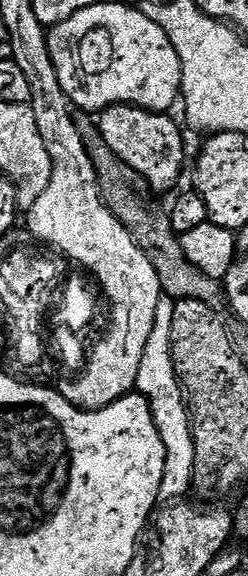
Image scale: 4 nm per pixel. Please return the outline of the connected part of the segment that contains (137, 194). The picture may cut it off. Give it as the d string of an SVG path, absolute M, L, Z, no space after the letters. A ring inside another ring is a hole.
M85 123L82 131L84 133L84 145L90 154L92 165L96 167L96 181L100 184L100 195L104 204L115 214L121 226L132 235L137 246L152 260L154 270L158 274L161 293L165 296L171 296L177 302L182 300L197 300L211 308L217 310L223 309L226 304L226 297L221 281L202 274L202 270L198 270L198 266L194 266L186 258L186 254L180 245L178 234L172 229L172 217L166 211L166 208L163 208L156 201L159 199L150 191L146 178L142 178L142 174L138 174L138 170L134 170L134 166L126 166L126 162L122 162L122 158L118 158L114 154L114 150L110 150L110 146L106 146L99 127L95 123L88 125Z

